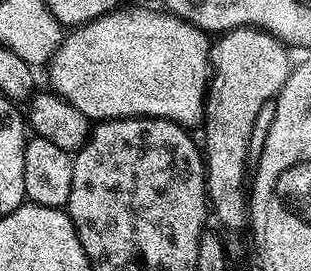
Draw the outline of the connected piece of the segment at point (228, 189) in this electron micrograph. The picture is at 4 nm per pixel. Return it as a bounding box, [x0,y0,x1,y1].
[204,26,292,231]

